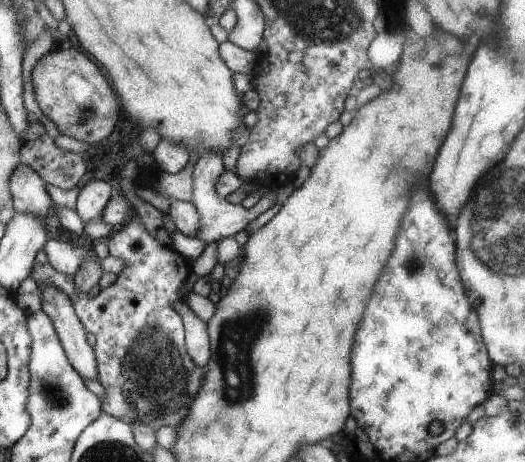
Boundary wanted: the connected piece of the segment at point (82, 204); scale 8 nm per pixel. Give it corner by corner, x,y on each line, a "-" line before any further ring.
88,176
81,183
81,188
76,198
75,212
83,224
92,220
100,220
104,206
112,196
113,183
103,180
103,177

